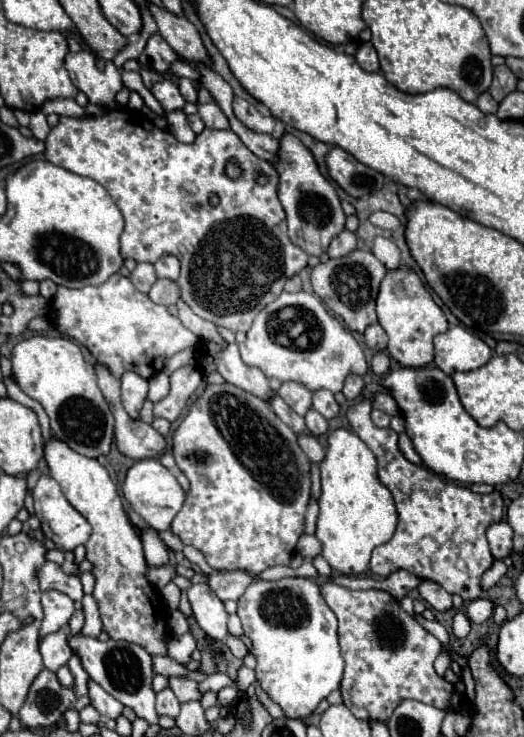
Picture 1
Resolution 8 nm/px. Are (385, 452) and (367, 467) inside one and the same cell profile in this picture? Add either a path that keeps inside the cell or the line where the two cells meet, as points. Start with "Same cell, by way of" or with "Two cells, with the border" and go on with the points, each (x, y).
Two cells, with the border (348, 427), (375, 454), (378, 463), (379, 479), (383, 485), (389, 488), (396, 503), (398, 525), (395, 534), (390, 541), (379, 546)

